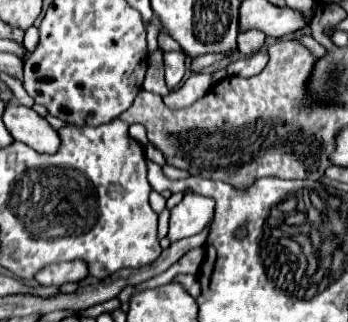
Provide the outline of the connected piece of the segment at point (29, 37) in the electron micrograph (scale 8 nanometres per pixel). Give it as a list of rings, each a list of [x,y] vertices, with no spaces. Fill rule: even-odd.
[[[31,27],[29,31],[25,31],[23,45],[25,45],[25,49],[27,49],[29,53],[33,53],[35,47],[37,47],[37,43],[39,43],[39,31],[37,31],[37,27]]]

